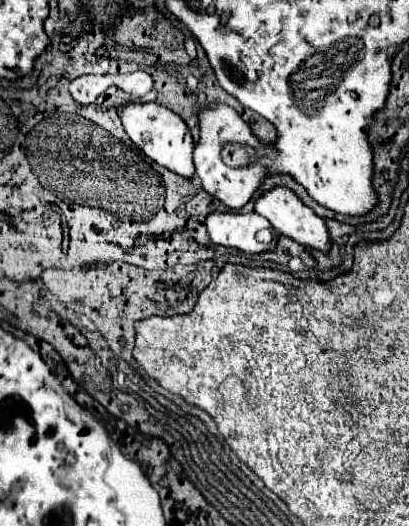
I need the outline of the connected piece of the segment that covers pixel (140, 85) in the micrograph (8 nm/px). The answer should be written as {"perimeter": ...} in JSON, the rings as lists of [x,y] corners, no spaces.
{"perimeter":[[[142,70],[132,72],[132,74],[116,74],[116,76],[124,76],[118,88],[128,92],[130,96],[138,96],[140,98],[140,96],[144,96],[144,94],[148,94],[152,90],[152,78]]]}

